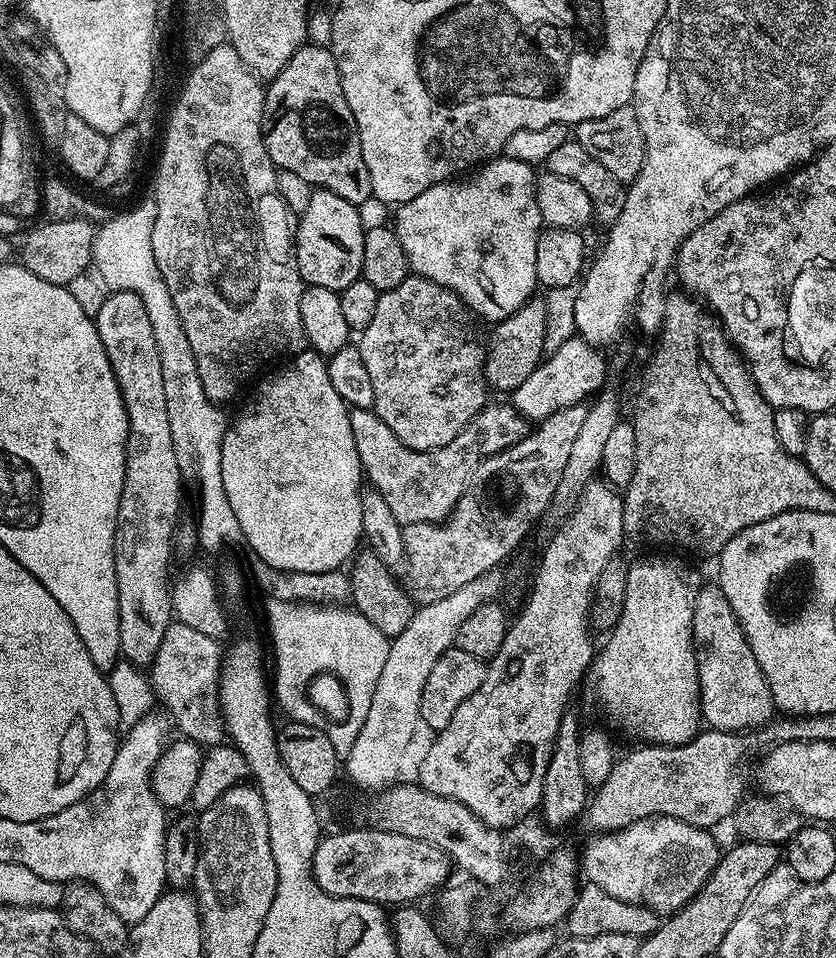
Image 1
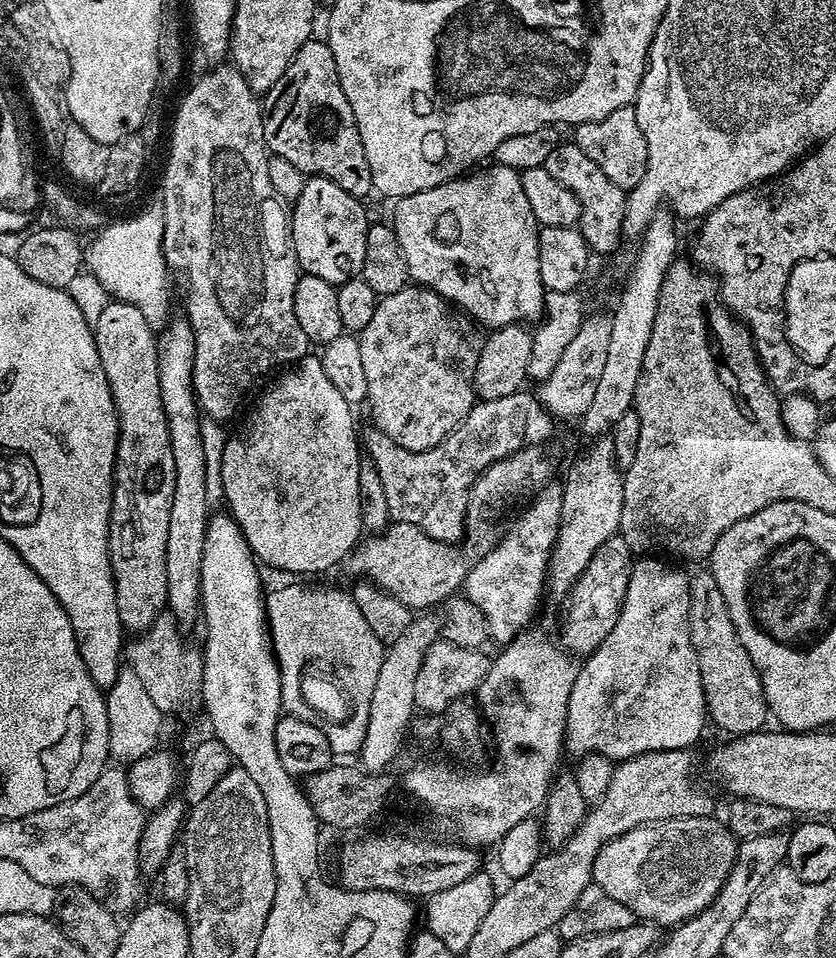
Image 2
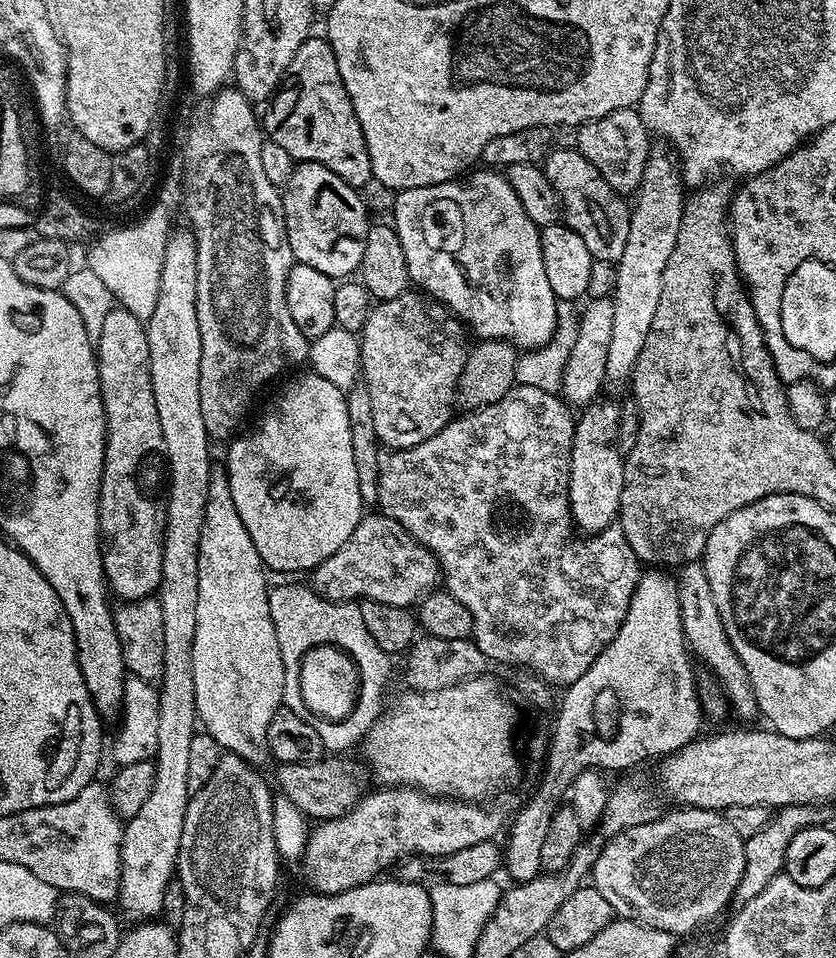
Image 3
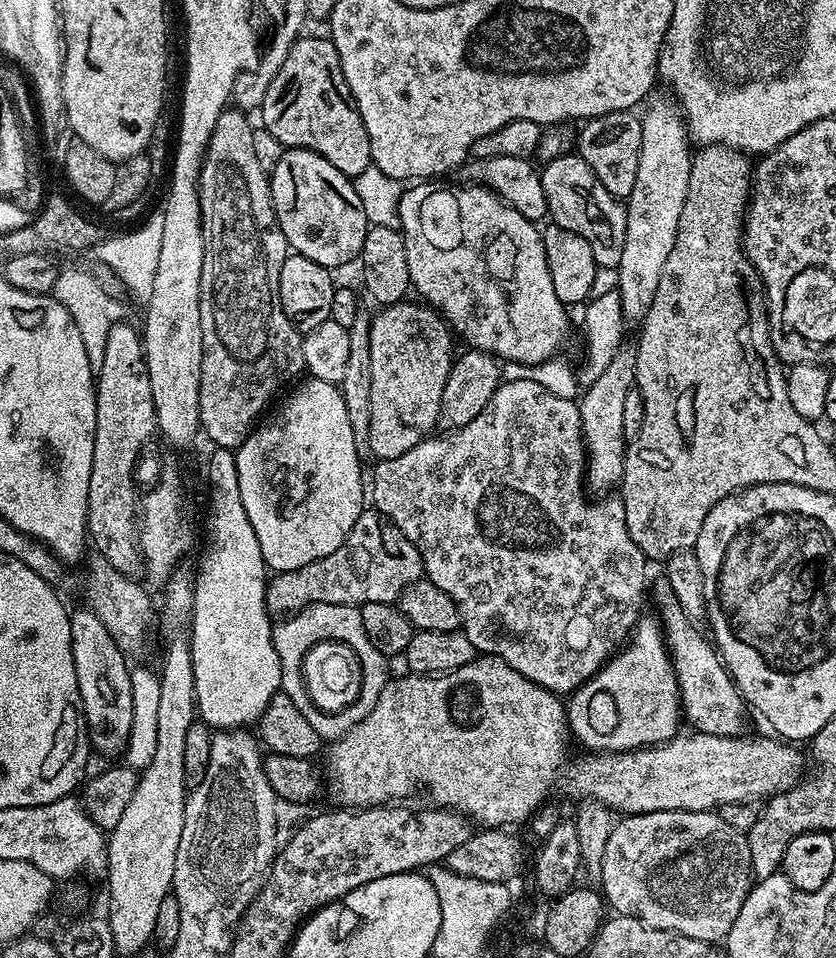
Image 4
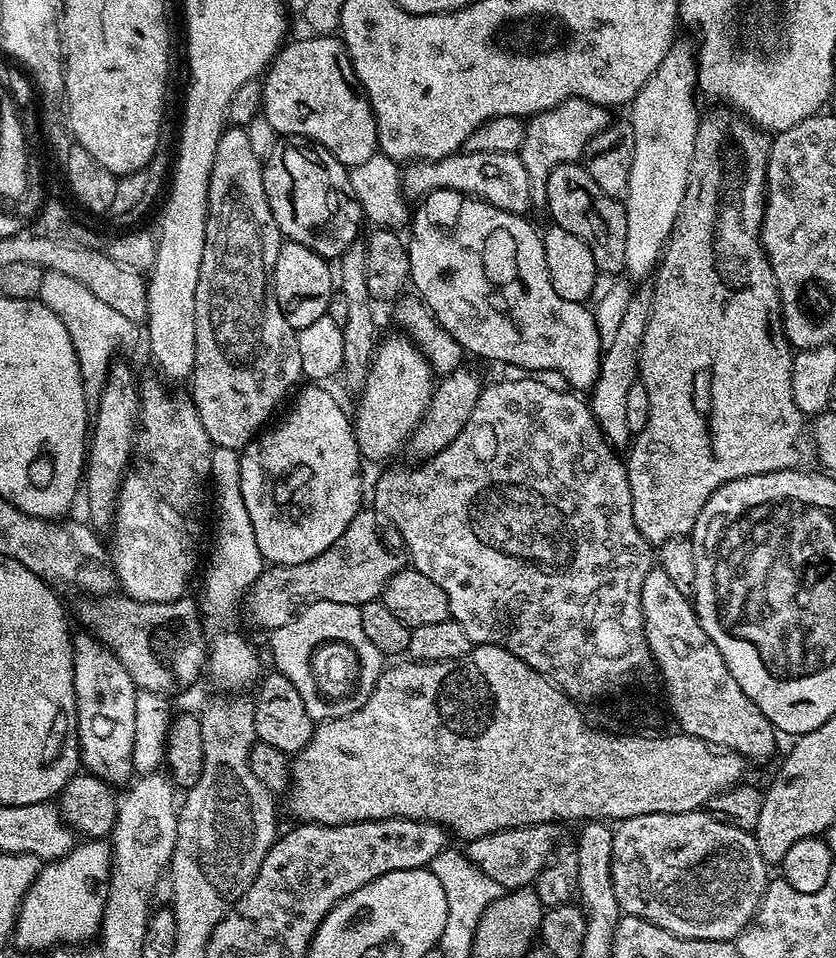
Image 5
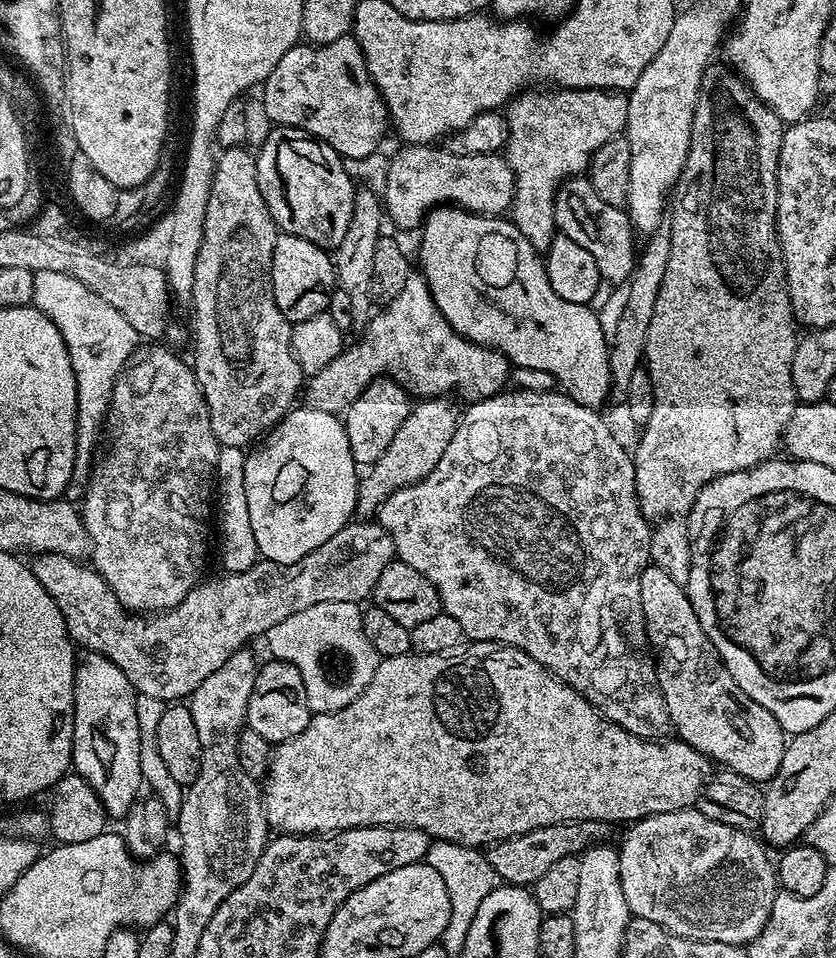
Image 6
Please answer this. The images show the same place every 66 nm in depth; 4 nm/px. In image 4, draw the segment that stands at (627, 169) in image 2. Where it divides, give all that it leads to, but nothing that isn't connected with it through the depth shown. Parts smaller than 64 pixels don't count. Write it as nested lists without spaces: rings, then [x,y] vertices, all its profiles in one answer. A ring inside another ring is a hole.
[[[635,111],[611,112],[593,116],[583,121],[584,129],[576,140],[575,151],[598,174],[598,182],[617,196],[621,202],[627,201],[634,190],[634,181],[638,178],[638,157],[642,155],[642,119]]]

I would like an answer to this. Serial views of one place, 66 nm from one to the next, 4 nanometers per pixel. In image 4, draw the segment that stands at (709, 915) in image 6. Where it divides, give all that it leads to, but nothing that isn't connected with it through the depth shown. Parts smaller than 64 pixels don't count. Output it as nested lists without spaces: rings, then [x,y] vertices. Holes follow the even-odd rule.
[[[715,811],[651,812],[617,819],[606,842],[606,854],[602,854],[598,879],[607,907],[613,913],[633,916],[651,928],[709,942],[727,937],[754,883],[747,835]]]

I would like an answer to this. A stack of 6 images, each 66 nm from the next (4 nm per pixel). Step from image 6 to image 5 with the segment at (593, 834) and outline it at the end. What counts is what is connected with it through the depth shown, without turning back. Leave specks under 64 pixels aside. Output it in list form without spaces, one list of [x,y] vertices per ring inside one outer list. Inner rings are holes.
[[[553,822],[525,828],[498,830],[489,836],[467,841],[466,855],[474,866],[498,882],[504,890],[527,888],[535,885],[538,874],[551,860],[556,845],[561,843],[560,828],[559,823]]]

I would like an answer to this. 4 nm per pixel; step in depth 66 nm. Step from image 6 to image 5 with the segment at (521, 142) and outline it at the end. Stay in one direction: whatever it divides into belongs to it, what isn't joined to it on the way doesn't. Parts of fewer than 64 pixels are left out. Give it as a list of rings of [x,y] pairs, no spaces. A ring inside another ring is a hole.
[[[567,100],[550,110],[540,112],[531,117],[524,126],[524,141],[518,155],[522,158],[522,166],[526,166],[526,174],[532,179],[532,203],[539,206],[545,203],[544,184],[548,181],[548,175],[559,166],[559,164],[570,164],[579,161],[584,155],[590,138],[594,138],[610,122],[609,109],[601,104],[595,104],[589,100]]]

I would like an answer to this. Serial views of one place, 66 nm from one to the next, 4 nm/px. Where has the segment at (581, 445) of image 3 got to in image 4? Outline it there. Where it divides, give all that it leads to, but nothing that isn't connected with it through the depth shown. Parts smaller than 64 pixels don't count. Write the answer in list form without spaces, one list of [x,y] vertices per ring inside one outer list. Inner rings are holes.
[[[623,346],[617,350],[617,354],[611,359],[610,366],[606,367],[593,384],[583,389],[579,397],[580,417],[582,418],[582,434],[584,435],[584,450],[586,453],[586,484],[596,494],[608,494],[619,485],[624,473],[624,453],[626,441],[622,434],[624,425],[624,403],[630,390],[636,387],[636,354],[631,347]]]

